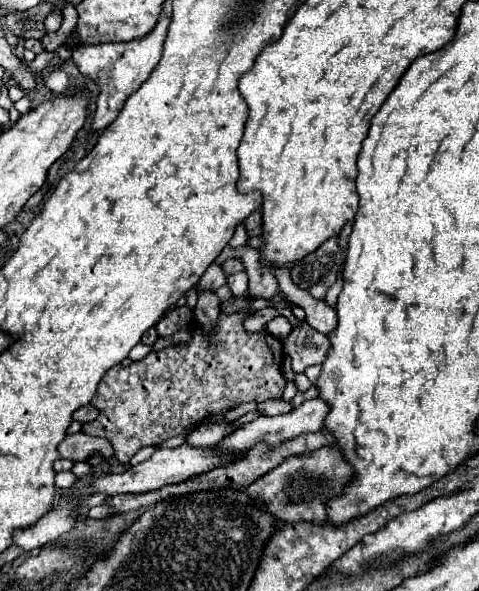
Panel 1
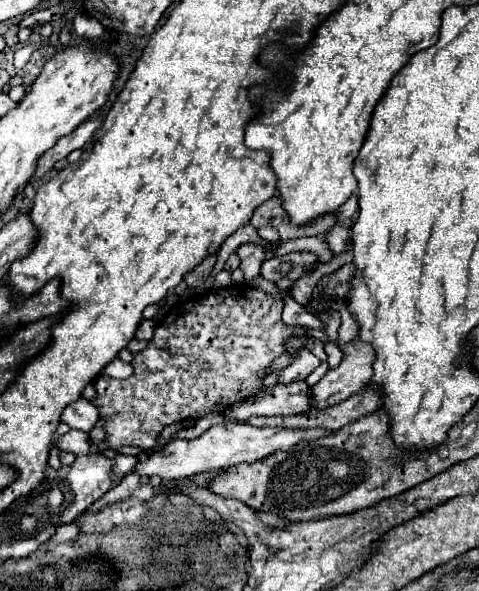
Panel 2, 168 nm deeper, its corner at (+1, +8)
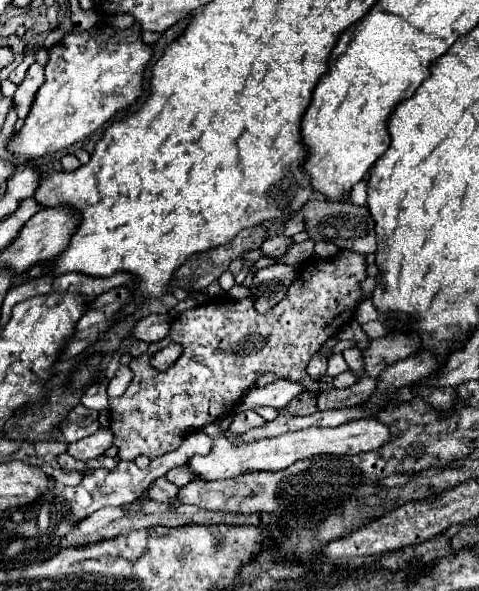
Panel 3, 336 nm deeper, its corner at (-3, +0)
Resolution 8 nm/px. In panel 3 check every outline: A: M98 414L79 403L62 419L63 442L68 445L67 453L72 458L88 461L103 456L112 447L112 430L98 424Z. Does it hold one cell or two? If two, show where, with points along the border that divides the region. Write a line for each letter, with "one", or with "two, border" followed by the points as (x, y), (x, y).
A: two, border (100, 425), (90, 435), (67, 444)

